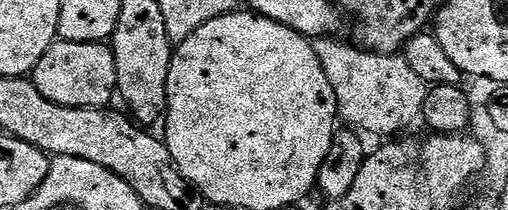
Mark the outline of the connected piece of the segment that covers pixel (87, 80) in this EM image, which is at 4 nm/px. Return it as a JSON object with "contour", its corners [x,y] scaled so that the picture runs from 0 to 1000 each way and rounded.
{"contour":[[[112,186],[83,257],[63,329],[59,376],[73,429],[98,486],[126,514],[213,514],[228,429],[228,281],[211,205],[163,210]]]}

